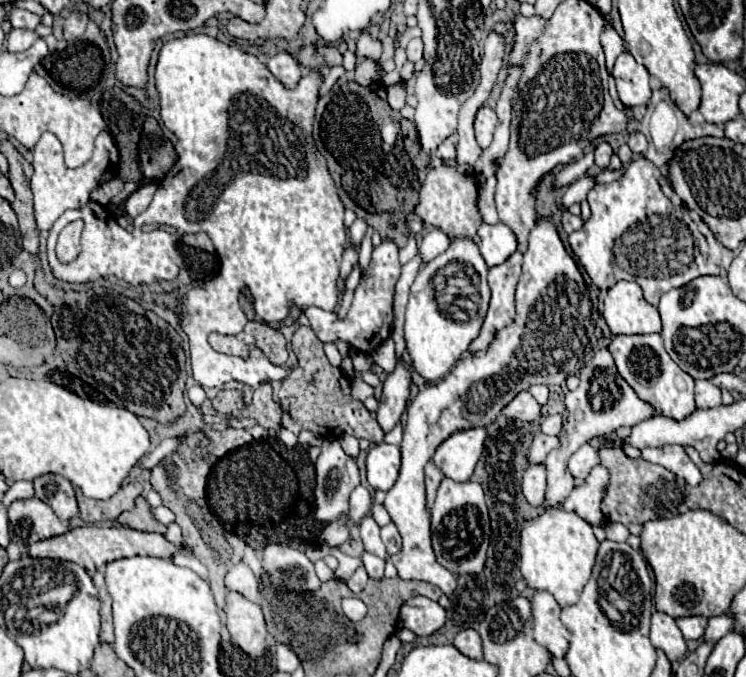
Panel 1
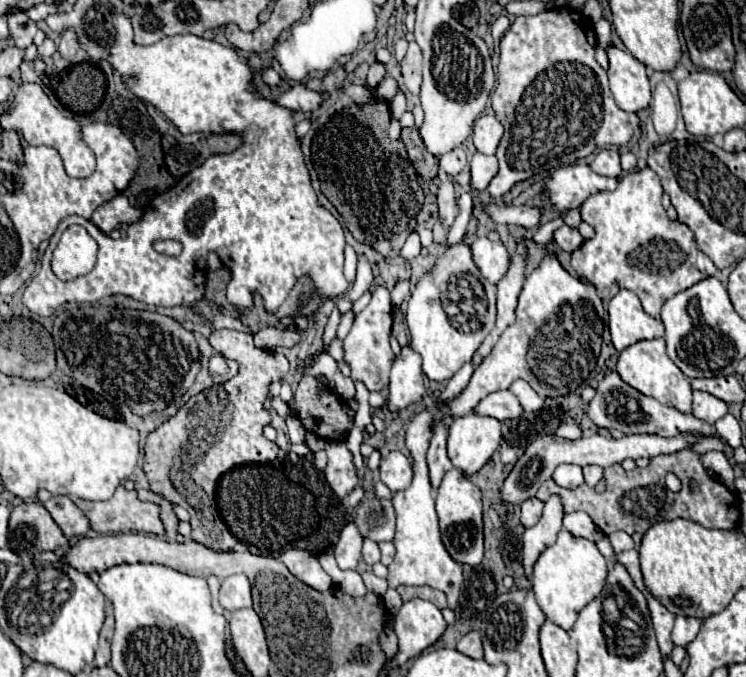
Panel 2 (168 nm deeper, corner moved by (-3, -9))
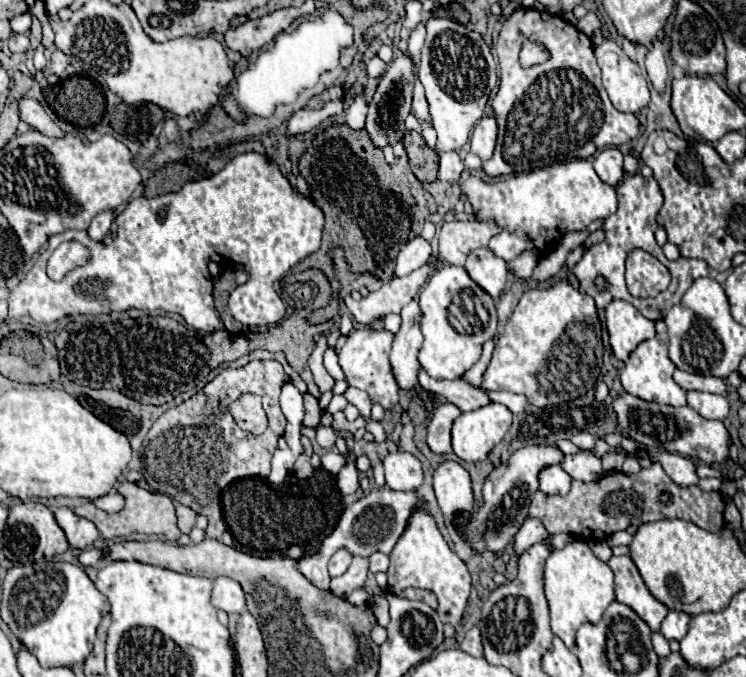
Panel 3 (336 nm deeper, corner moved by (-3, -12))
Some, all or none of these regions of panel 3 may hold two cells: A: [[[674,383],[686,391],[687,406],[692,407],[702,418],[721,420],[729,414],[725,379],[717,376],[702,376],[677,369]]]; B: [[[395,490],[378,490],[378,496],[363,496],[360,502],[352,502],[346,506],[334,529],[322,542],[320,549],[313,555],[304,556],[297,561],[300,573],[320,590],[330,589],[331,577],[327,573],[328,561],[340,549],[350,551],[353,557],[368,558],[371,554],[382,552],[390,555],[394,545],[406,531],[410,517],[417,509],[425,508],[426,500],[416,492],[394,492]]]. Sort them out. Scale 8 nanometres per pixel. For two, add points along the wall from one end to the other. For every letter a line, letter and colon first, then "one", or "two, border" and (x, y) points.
A: two, border (686, 391), (703, 390), (725, 396)
B: one

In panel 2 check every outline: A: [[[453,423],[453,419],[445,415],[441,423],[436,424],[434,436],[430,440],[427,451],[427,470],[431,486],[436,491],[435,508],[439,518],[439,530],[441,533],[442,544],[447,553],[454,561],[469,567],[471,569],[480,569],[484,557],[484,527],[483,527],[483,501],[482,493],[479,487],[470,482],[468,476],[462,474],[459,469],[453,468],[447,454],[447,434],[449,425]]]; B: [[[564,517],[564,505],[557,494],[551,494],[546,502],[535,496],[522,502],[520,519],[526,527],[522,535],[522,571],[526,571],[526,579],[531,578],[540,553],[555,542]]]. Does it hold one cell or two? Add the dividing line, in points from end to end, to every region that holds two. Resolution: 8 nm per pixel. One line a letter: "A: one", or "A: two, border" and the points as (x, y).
A: two, border (452, 468), (441, 478), (436, 491)
B: two, border (545, 502), (538, 520), (526, 528)

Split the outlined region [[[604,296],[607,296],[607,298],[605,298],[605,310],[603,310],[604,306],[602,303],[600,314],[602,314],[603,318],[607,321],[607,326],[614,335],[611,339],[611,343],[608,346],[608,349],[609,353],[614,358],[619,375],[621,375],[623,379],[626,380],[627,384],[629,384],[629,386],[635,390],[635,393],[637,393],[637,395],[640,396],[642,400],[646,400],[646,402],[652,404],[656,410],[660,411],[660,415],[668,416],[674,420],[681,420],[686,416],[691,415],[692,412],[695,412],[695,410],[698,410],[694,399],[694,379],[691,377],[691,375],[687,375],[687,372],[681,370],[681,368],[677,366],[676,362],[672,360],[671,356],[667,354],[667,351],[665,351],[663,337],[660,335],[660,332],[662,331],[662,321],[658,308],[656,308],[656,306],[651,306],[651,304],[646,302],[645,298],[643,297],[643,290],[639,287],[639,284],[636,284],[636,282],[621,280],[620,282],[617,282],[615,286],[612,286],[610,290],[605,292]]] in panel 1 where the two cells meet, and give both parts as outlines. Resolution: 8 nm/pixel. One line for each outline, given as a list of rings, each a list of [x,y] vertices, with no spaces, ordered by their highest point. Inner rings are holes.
[[[621,280],[605,292],[600,314],[614,336],[660,333],[662,321],[656,306],[648,304],[636,282]]]
[[[660,333],[613,336],[608,347],[619,375],[642,400],[660,411],[660,415],[681,420],[698,410],[694,399],[694,379],[667,354]]]

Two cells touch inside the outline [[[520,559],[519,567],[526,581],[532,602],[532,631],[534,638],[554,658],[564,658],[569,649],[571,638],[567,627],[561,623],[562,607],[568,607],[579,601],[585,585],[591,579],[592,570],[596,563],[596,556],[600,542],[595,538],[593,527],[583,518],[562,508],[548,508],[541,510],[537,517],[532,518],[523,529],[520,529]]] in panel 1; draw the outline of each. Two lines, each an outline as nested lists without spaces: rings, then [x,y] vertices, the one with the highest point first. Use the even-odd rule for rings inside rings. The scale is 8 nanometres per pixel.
[[[548,508],[541,510],[537,517],[532,518],[523,529],[520,529],[520,539],[518,565],[529,592],[549,592],[558,602],[559,607],[568,607],[579,601],[585,585],[591,579],[600,546],[600,542],[595,538],[593,527],[573,512],[567,512],[562,508]]]
[[[534,591],[530,594],[532,602],[532,631],[534,638],[554,658],[564,658],[571,638],[567,627],[561,623],[562,607],[559,607],[552,594]]]

